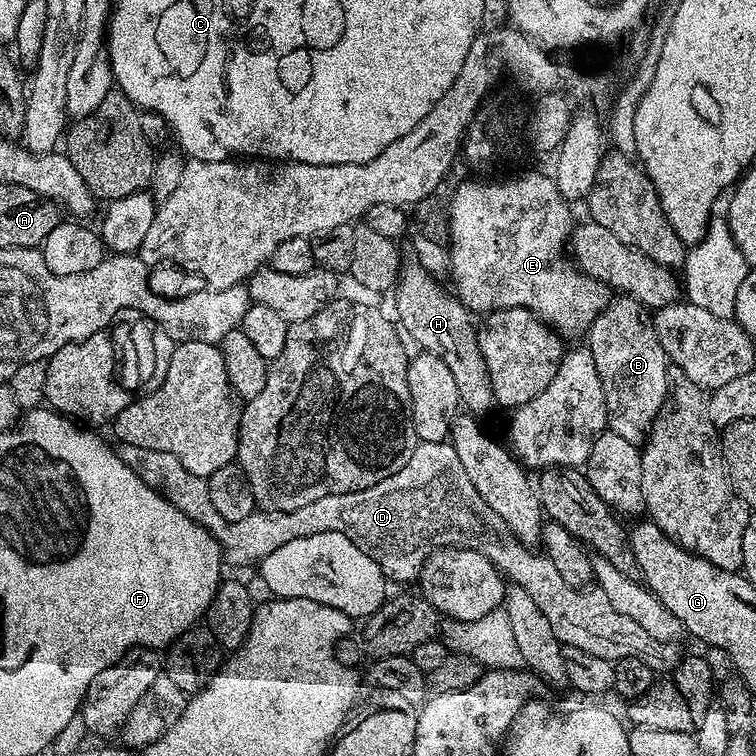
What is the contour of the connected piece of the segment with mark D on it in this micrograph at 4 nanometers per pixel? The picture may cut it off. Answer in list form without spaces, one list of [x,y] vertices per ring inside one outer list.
[[[450,442],[417,443],[414,454],[410,454],[410,462],[406,462],[402,470],[390,474],[390,478],[382,478],[382,482],[366,490],[330,494],[289,512],[257,510],[242,518],[242,522],[226,522],[226,518],[214,510],[214,502],[210,502],[207,479],[190,474],[174,454],[162,454],[162,450],[146,450],[146,446],[129,444],[120,444],[118,451],[122,462],[126,462],[126,466],[130,466],[146,486],[178,506],[186,518],[202,525],[217,540],[227,563],[229,560],[232,564],[256,566],[278,546],[294,542],[294,538],[337,532],[346,534],[346,538],[366,550],[389,581],[415,581],[430,553],[442,548],[473,548],[495,564],[509,581],[530,594],[538,609],[546,614],[551,629],[563,646],[578,646],[578,650],[586,650],[586,654],[594,654],[594,658],[613,662],[627,656],[652,658],[656,652],[654,668],[660,674],[671,673],[682,658],[679,643],[650,638],[638,622],[626,618],[626,614],[618,614],[618,610],[610,606],[610,598],[606,598],[600,588],[574,589],[566,586],[557,567],[546,555],[530,550],[529,545],[514,538],[510,526],[506,526],[506,522],[486,506],[482,494],[474,490],[474,482],[470,482],[462,462],[458,462],[458,450],[454,450]]]

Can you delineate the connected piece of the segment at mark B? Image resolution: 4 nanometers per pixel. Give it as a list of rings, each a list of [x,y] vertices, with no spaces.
[[[620,294],[609,299],[606,307],[594,318],[586,333],[586,347],[594,354],[594,366],[598,370],[598,378],[602,378],[602,390],[606,394],[606,410],[608,411],[608,428],[614,434],[622,434],[626,442],[643,445],[654,418],[660,413],[670,387],[670,361],[662,350],[662,342],[656,333],[656,326],[649,309],[639,300],[627,294]]]

